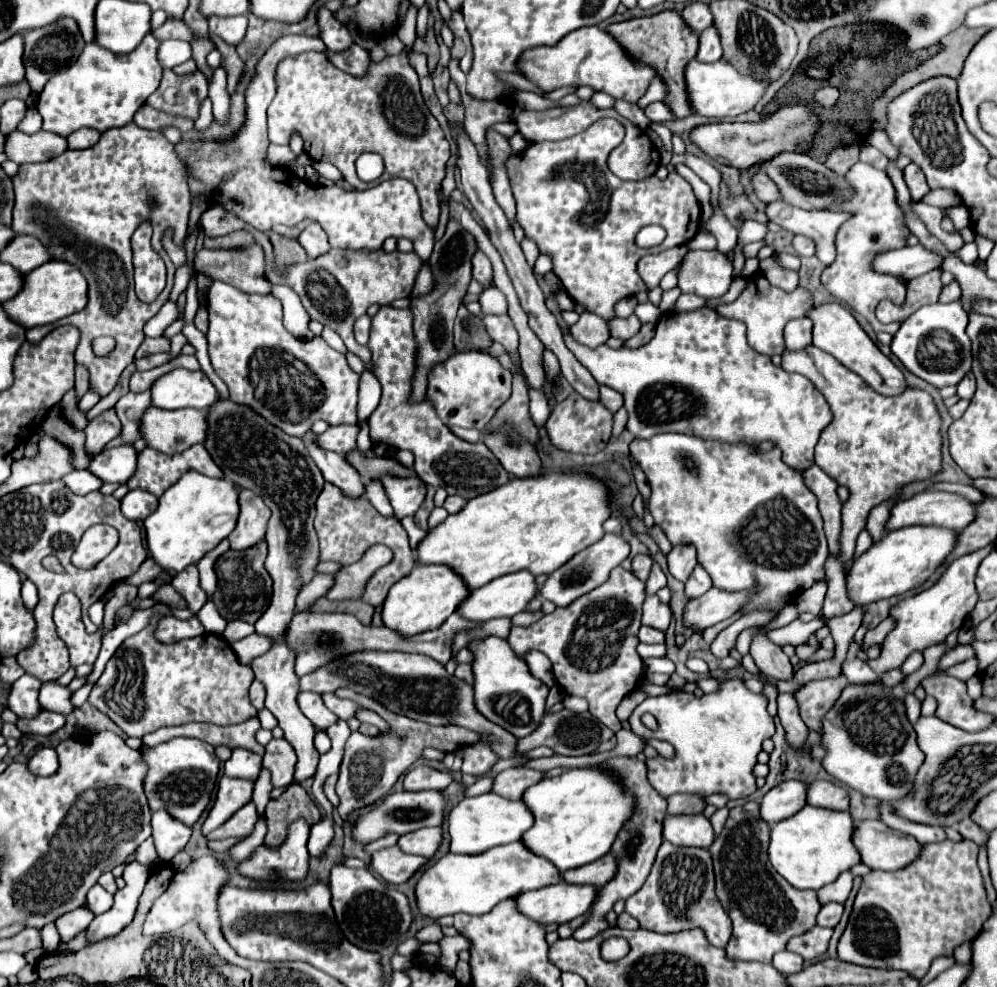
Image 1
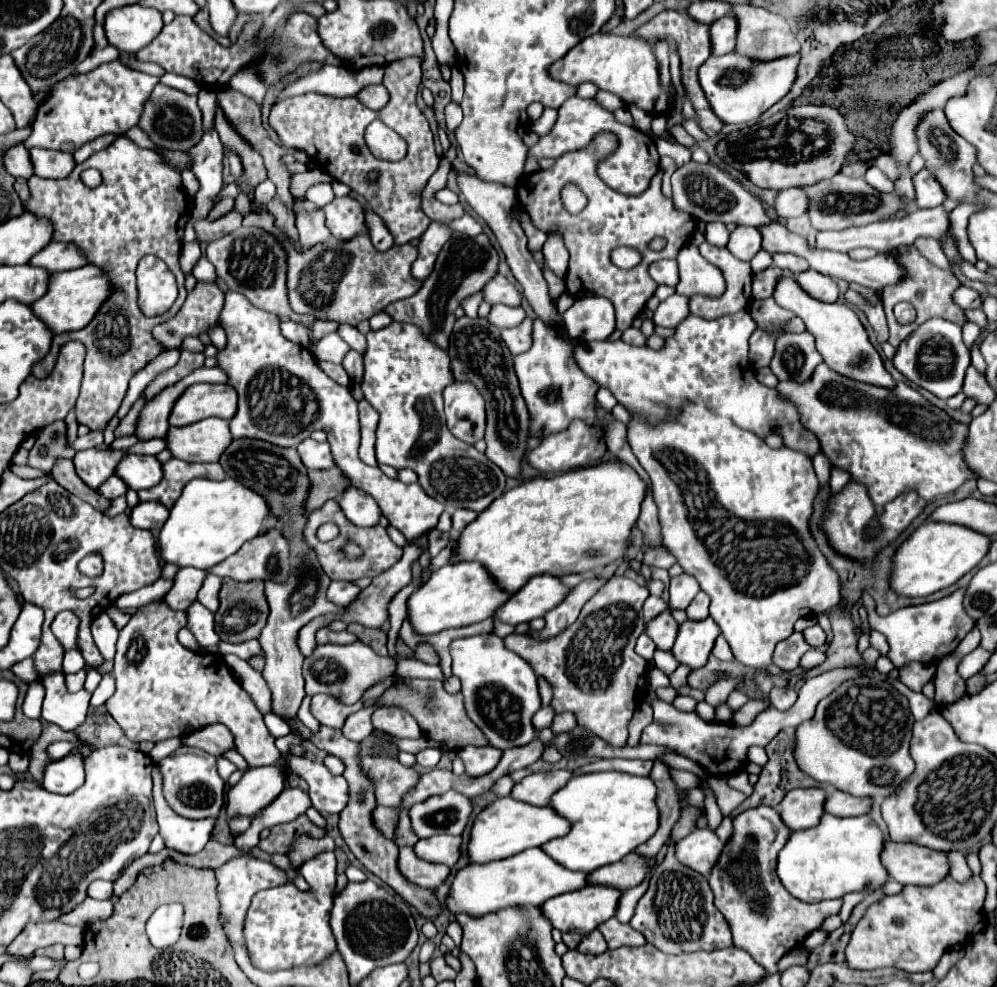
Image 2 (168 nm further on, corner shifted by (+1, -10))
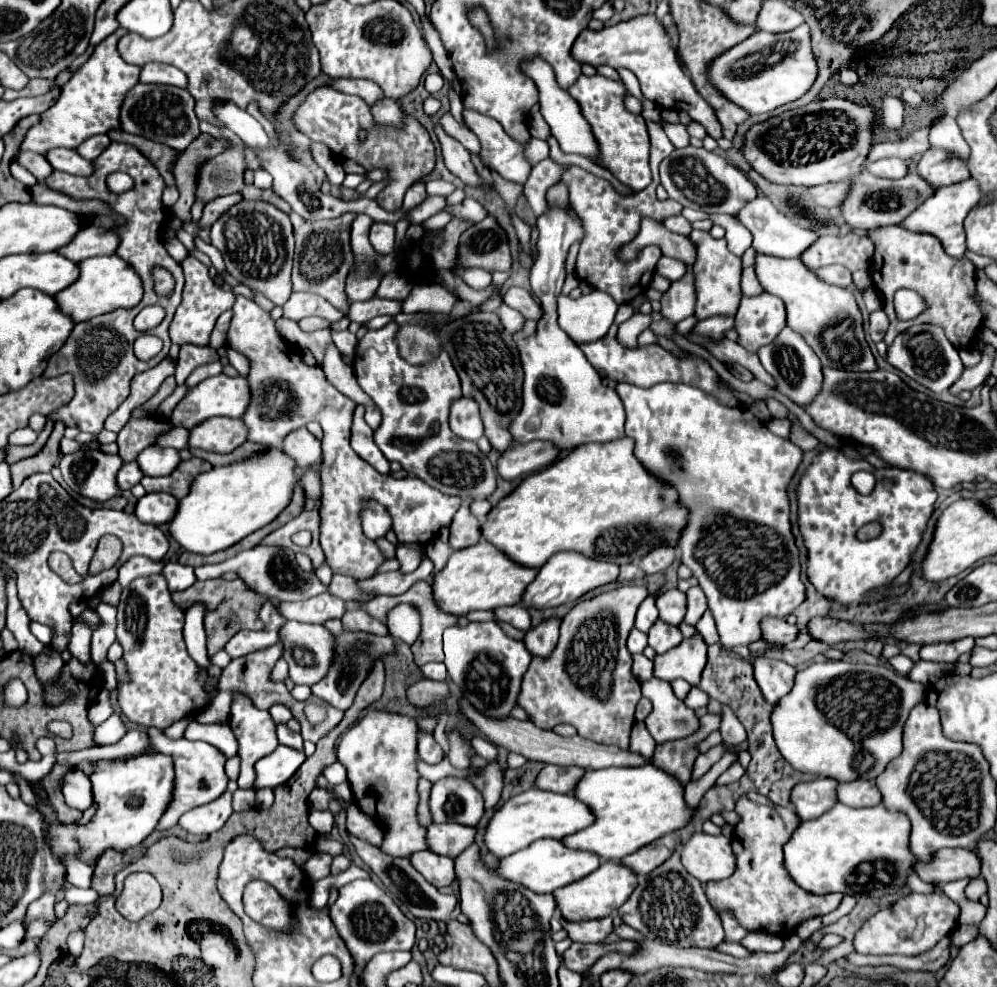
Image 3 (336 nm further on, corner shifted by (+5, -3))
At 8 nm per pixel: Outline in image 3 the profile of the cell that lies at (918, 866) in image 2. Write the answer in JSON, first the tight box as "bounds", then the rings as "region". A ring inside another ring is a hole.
{"bounds":[914,849,980,883],"region":[[[938,849],[930,863],[916,861],[914,873],[926,883],[948,883],[980,875],[980,859],[970,849]]]}

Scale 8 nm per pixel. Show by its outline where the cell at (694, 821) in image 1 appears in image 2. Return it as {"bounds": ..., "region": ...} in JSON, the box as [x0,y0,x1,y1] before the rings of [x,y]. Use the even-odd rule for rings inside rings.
{"bounds":[676,828,724,876],"region":[[[694,828],[686,838],[678,840],[676,858],[684,866],[700,872],[702,876],[708,876],[712,866],[716,866],[722,850],[724,842],[720,842],[712,830]]]}

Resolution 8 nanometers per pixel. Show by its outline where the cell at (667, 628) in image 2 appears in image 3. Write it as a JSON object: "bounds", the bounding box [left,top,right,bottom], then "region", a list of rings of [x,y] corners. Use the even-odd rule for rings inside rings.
{"bounds":[648,619,682,653],"region":[[[658,619],[650,631],[648,631],[648,645],[656,651],[656,653],[666,653],[668,649],[676,647],[682,641],[682,633],[676,625],[664,623],[662,619]]]}

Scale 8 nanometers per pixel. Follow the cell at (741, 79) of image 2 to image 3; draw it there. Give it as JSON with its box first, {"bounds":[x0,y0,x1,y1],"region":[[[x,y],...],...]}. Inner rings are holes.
{"bounds":[706,25,816,115],"region":[[[800,25],[794,31],[782,35],[750,35],[748,39],[740,41],[738,45],[712,59],[710,67],[706,69],[706,75],[710,85],[714,85],[728,101],[748,111],[750,115],[766,113],[784,103],[790,103],[802,97],[816,79],[816,61],[810,49],[808,25]]]}

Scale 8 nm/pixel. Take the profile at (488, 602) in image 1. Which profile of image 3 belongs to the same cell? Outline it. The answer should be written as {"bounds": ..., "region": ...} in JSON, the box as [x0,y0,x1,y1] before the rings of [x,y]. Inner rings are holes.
{"bounds":[522,551,618,609],"region":[[[568,551],[556,553],[542,565],[542,569],[538,569],[538,577],[526,587],[526,591],[522,595],[522,605],[536,609],[553,608],[556,605],[568,603],[568,601],[576,601],[584,593],[588,593],[600,585],[616,581],[616,577],[618,577],[618,565],[614,565],[614,563],[594,561],[584,555],[568,553]]]}

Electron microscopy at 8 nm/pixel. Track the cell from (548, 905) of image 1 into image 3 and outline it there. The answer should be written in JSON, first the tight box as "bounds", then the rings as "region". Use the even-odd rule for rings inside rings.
{"bounds":[552,861,638,923],"region":[[[606,861],[596,871],[586,875],[584,879],[574,881],[566,887],[560,887],[552,895],[556,899],[562,919],[566,919],[570,923],[578,923],[578,921],[592,921],[592,919],[602,919],[606,915],[612,915],[630,897],[636,883],[638,883],[638,879],[628,867],[624,867],[616,861]]]}

